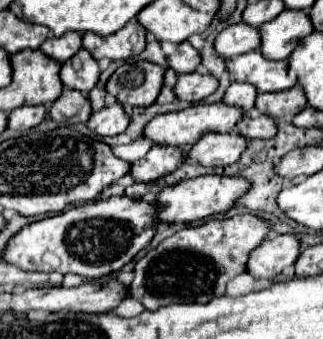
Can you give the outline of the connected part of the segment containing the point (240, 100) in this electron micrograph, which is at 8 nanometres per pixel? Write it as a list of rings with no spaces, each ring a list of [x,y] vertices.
[[[231,83],[225,91],[223,103],[239,107],[243,111],[243,117],[249,117],[249,111],[255,105],[255,87],[249,83]]]

